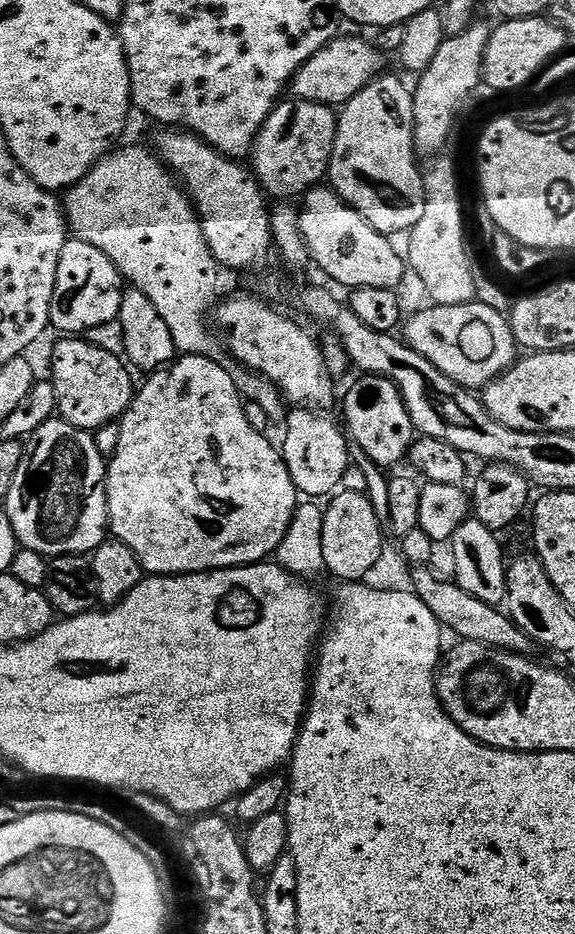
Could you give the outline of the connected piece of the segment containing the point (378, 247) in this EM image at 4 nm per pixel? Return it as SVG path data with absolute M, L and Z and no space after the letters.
M313 186L304 193L302 203L299 205L300 233L308 247L311 263L317 264L326 275L340 284L345 284L345 289L351 290L362 286L382 286L383 288L401 287L406 272L406 260L403 255L396 253L396 248L391 244L389 237L383 232L374 230L362 214L358 214L347 204L343 204L340 197L328 186Z

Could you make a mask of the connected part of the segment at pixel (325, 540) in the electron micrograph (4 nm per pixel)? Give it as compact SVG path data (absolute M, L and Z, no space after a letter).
M341 491L333 495L327 501L324 508L324 523L319 525L318 535L320 538L320 553L324 556L325 569L333 572L340 582L360 582L363 581L366 570L373 567L378 556L382 554L386 539L384 539L385 529L380 524L374 512L374 506L365 494L354 494L353 492Z

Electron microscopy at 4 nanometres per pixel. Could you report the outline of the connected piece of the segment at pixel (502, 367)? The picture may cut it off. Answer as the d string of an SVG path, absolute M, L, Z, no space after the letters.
M479 302L458 306L432 304L427 307L407 317L402 328L403 339L409 348L422 354L426 362L442 370L442 374L458 386L483 390L491 380L496 380L516 363L518 345L505 313L490 310L490 306Z

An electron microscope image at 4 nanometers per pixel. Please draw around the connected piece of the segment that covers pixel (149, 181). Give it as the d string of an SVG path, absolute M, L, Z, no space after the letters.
M119 148L109 152L78 183L67 189L65 196L68 197L63 197L62 207L71 235L82 242L90 242L90 246L98 246L98 250L102 250L102 254L106 254L106 258L114 262L121 277L131 287L141 288L146 298L154 302L154 310L162 314L162 322L166 322L166 326L170 326L170 334L174 334L177 353L205 356L218 362L230 374L230 378L234 378L234 386L239 390L241 397L250 398L251 403L266 410L269 425L287 424L290 408L283 394L264 376L250 371L243 364L236 363L228 355L223 343L214 335L209 317L208 320L204 317L204 311L208 307L209 311L217 299L216 287L220 284L222 269L212 257L210 246L202 234L200 218L196 215L185 189L155 151L147 152L144 148Z

